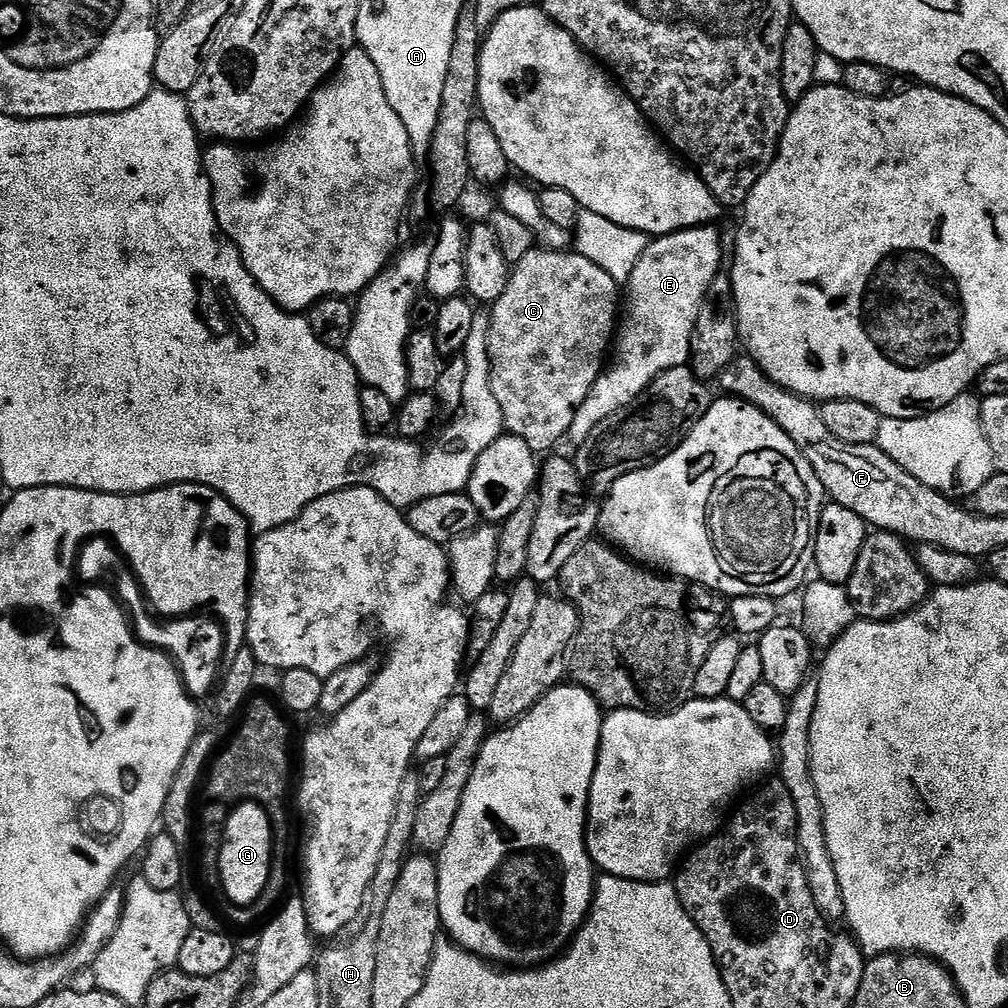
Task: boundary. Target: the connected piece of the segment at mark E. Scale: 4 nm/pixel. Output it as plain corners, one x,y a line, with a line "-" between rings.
716,226
684,228
668,236
657,236
649,243
642,258
638,258
638,266
634,266
626,282
626,315
622,320
622,331
614,340
614,355
611,357
610,367
601,372
590,394
586,394
586,402
582,402
578,414
574,414
574,422
567,434
567,439
573,440
573,445
584,444
590,434
594,434
597,426
606,422
606,418
618,414
618,410
629,408
656,378
666,374
666,370
685,367
691,361
692,335
696,333
698,316
712,291
714,278
721,275
720,263
723,260
724,248
720,245
720,232

